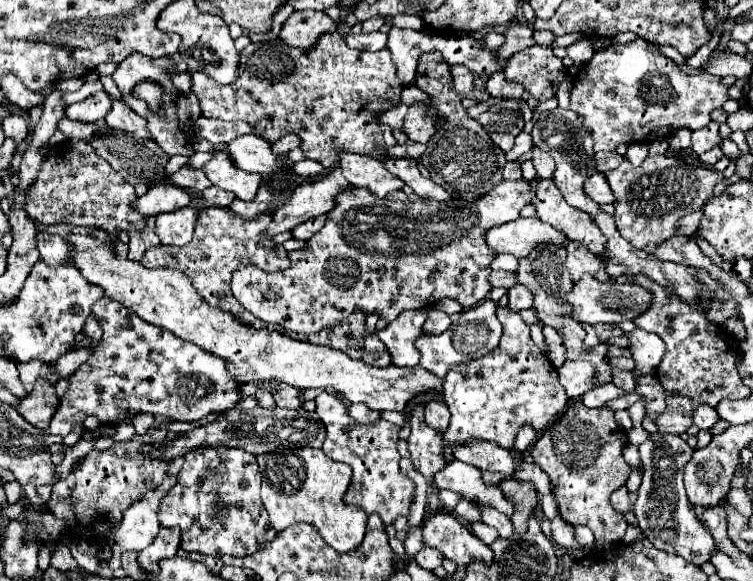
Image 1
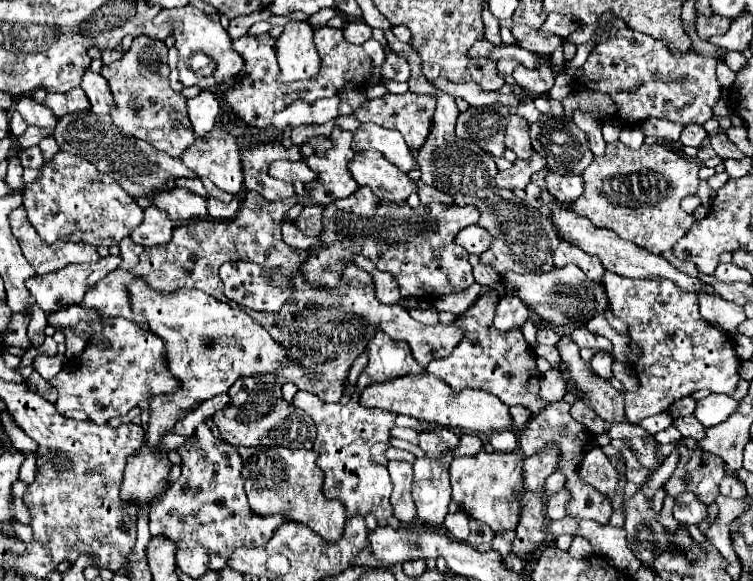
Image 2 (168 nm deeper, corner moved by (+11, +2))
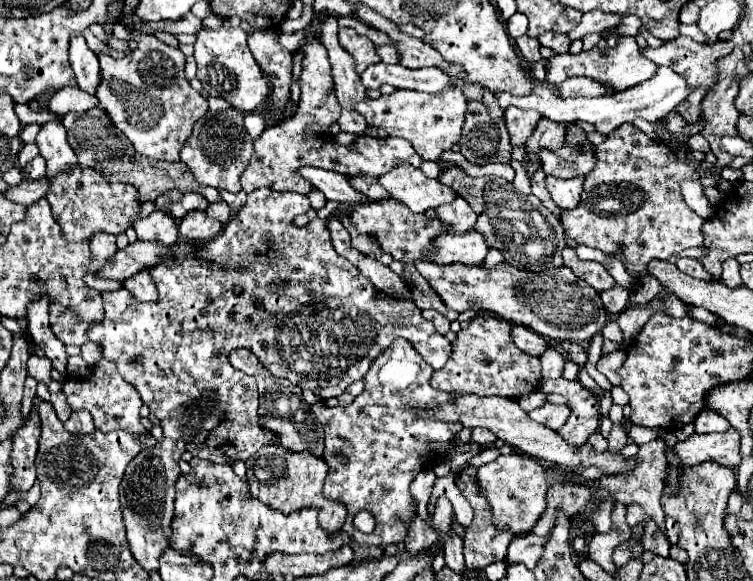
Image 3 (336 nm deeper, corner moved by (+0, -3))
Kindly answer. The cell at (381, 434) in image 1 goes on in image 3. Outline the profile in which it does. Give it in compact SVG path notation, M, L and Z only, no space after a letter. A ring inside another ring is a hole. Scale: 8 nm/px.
M398 337L390 347L386 347L370 365L370 371L364 375L364 391L354 397L350 405L335 406L334 409L322 409L322 401L314 403L310 409L316 415L316 419L326 429L326 449L324 449L324 461L328 461L328 475L324 483L322 495L326 499L334 499L344 503L348 517L342 527L348 535L352 535L358 543L368 545L390 545L400 543L406 539L406 527L404 523L412 521L416 515L416 503L410 495L410 483L416 479L416 475L424 469L432 469L438 463L438 453L444 445L454 441L454 435L462 429L458 423L444 423L436 419L424 419L418 415L418 411L428 411L432 407L452 403L452 397L448 397L442 391L436 391L430 387L432 367L416 353L416 349L402 337ZM360 511L370 511L376 519L376 529L370 533L370 539L366 533L358 531L354 527L354 515Z

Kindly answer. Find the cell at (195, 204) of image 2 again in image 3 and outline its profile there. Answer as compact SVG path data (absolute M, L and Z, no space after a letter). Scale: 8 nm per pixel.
M192 211L180 221L180 235L188 241L210 241L218 235L222 229L222 223L216 219L210 219L204 211Z

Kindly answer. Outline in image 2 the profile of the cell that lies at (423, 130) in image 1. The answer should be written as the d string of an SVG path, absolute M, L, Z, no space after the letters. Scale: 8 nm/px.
M385 94L383 98L377 98L377 100L367 100L361 108L355 110L355 116L361 120L361 122L373 122L373 124L379 124L383 128L391 128L391 130L397 130L401 132L405 144L411 148L411 150L417 150L429 130L431 130L431 116L433 116L433 110L435 110L435 98L429 96L429 94L423 94L423 96L417 96L417 94Z

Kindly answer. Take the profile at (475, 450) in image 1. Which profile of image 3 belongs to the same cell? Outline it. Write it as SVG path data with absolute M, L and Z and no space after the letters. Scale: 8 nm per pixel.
M476 427L476 429L472 429L472 439L478 441L482 449L486 449L486 447L492 447L492 445L494 445L496 435L492 435L492 431L488 431L488 429Z

